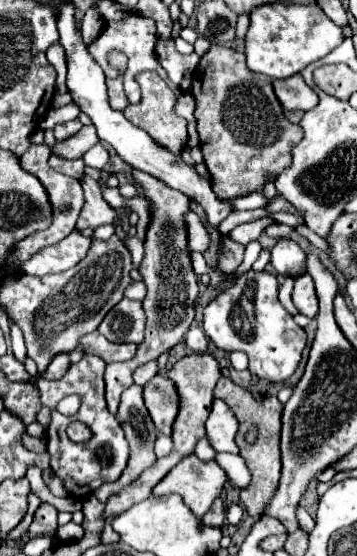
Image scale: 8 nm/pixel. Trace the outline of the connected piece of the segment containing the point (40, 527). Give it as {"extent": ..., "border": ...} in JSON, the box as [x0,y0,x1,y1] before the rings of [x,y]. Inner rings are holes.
{"extent":[30,504,58,536],"border":[[[40,504],[40,508],[34,514],[34,520],[30,524],[30,534],[42,536],[42,534],[54,534],[58,528],[58,510],[50,504]]]}

